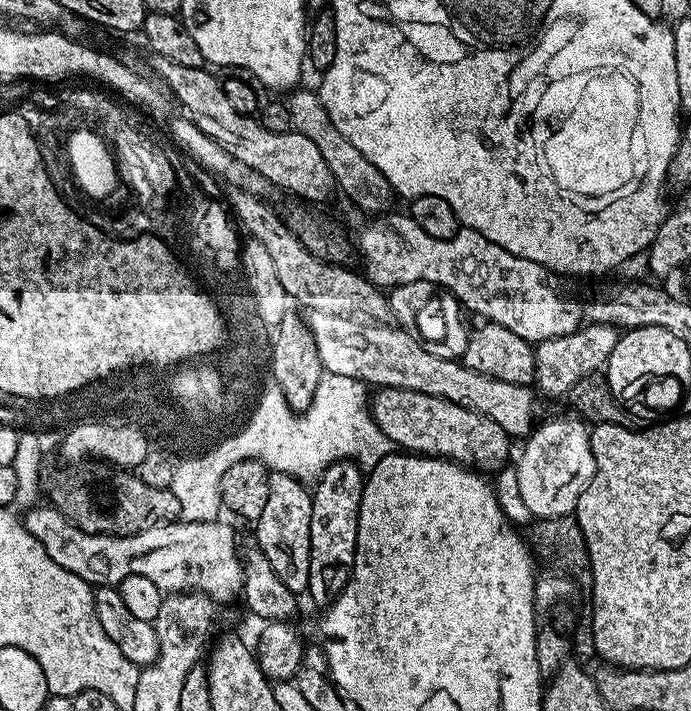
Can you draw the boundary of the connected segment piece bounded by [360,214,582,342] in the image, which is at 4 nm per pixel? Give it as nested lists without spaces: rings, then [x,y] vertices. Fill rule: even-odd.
[[[380,214],[360,232],[364,251],[363,275],[381,290],[425,279],[446,288],[465,309],[477,312],[489,324],[506,326],[518,338],[529,342],[570,334],[581,327],[582,312],[556,289],[553,273],[536,262],[523,260],[502,246],[494,246],[482,234],[461,230],[449,240],[430,238],[407,214]]]

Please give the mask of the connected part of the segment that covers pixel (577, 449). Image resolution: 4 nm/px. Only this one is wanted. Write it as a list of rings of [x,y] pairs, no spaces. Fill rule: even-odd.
[[[571,419],[548,420],[523,441],[524,453],[516,468],[516,488],[532,518],[549,520],[573,515],[578,498],[582,498],[582,490],[586,490],[586,486],[590,486],[590,478],[594,478],[596,463],[590,446],[589,429],[585,421]]]

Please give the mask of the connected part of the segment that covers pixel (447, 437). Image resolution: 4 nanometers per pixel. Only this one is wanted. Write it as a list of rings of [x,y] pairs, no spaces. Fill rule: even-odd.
[[[382,388],[371,397],[370,411],[374,422],[386,434],[397,449],[407,450],[421,456],[439,456],[442,460],[451,460],[463,464],[473,470],[488,470],[496,468],[508,456],[510,437],[498,422],[483,416],[475,410],[466,410],[446,398],[434,398],[430,394],[422,394],[405,388]]]

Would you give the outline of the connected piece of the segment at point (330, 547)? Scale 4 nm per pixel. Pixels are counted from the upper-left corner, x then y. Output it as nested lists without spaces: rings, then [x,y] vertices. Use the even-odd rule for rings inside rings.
[[[339,460],[318,477],[311,489],[310,578],[306,596],[319,606],[333,604],[347,586],[352,573],[365,479],[359,464],[353,464],[351,460]]]

